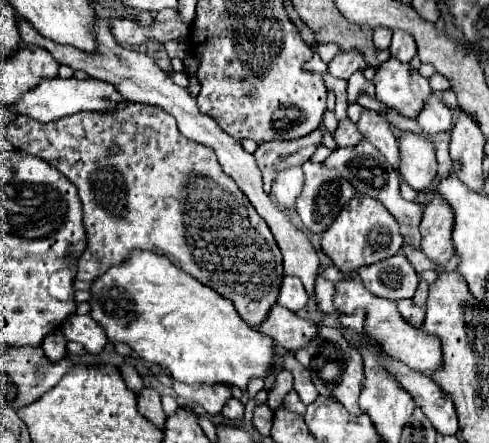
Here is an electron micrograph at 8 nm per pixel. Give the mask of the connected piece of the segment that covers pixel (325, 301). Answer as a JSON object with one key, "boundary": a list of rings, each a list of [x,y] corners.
{"boundary":[[[318,276],[318,280],[316,280],[316,300],[318,300],[318,308],[322,312],[338,312],[332,304],[332,296],[334,296],[334,284],[324,280],[322,276]]]}

